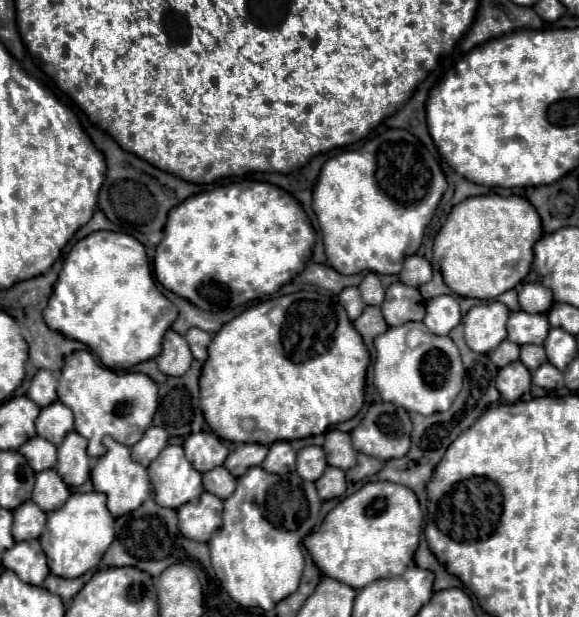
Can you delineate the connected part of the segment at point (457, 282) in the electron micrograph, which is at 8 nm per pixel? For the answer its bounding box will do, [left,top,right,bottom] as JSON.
[434,193,542,299]

